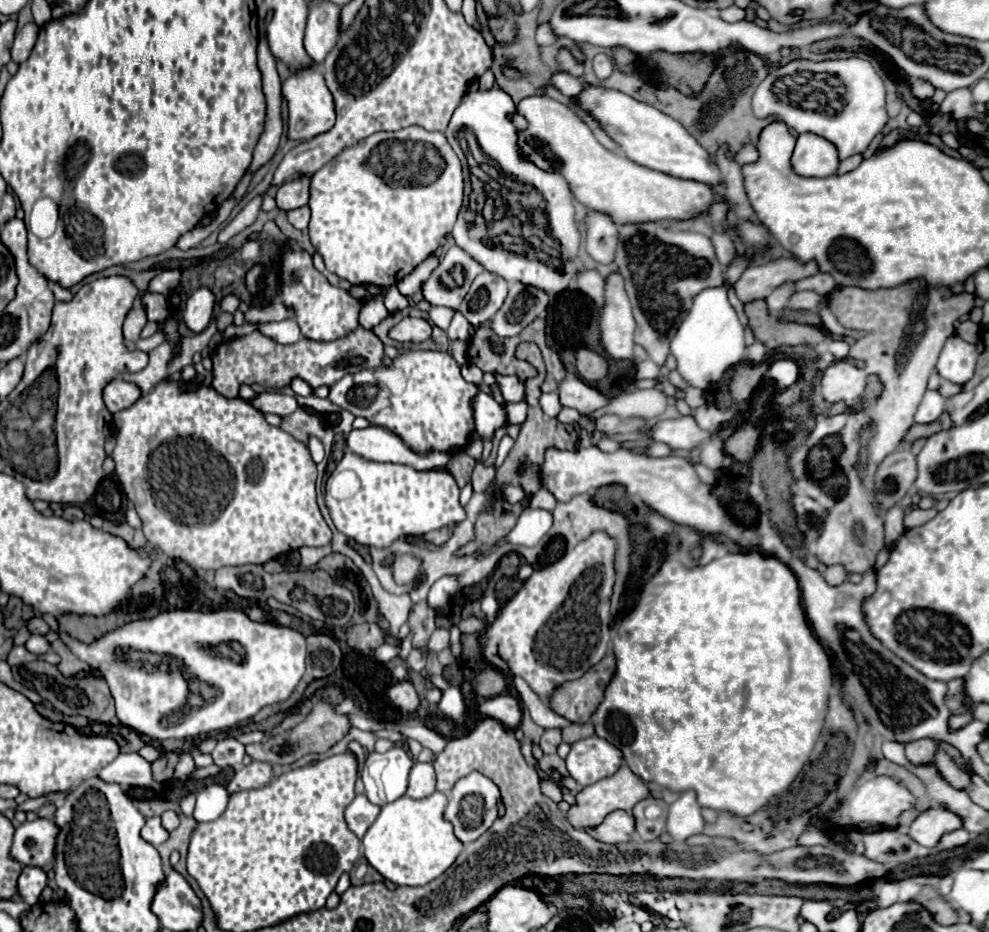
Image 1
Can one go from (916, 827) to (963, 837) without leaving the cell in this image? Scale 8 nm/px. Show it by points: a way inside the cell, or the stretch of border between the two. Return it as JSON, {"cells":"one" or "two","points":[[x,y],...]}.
{"cells":"two","points":[[934,851],[934,849],[939,845],[940,839],[946,833],[951,833],[952,831],[956,831],[956,829],[961,828]]}

